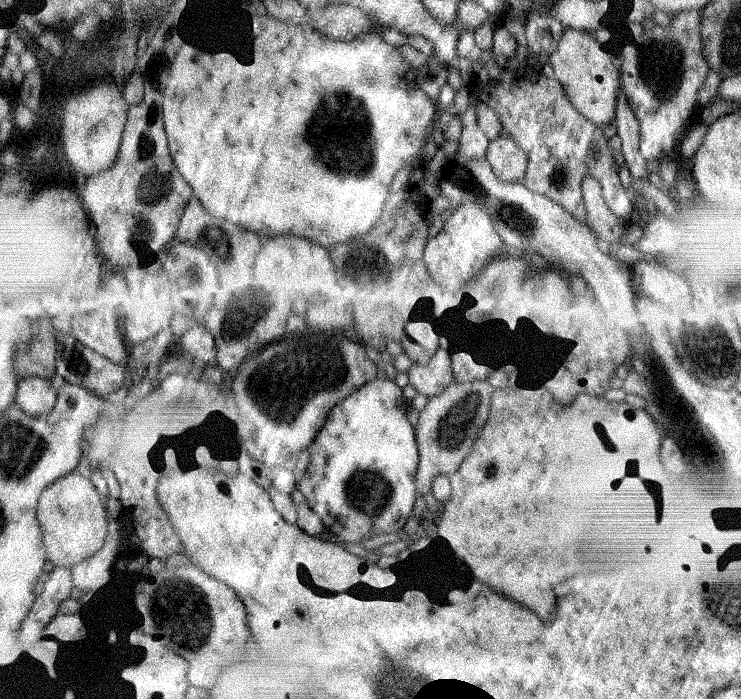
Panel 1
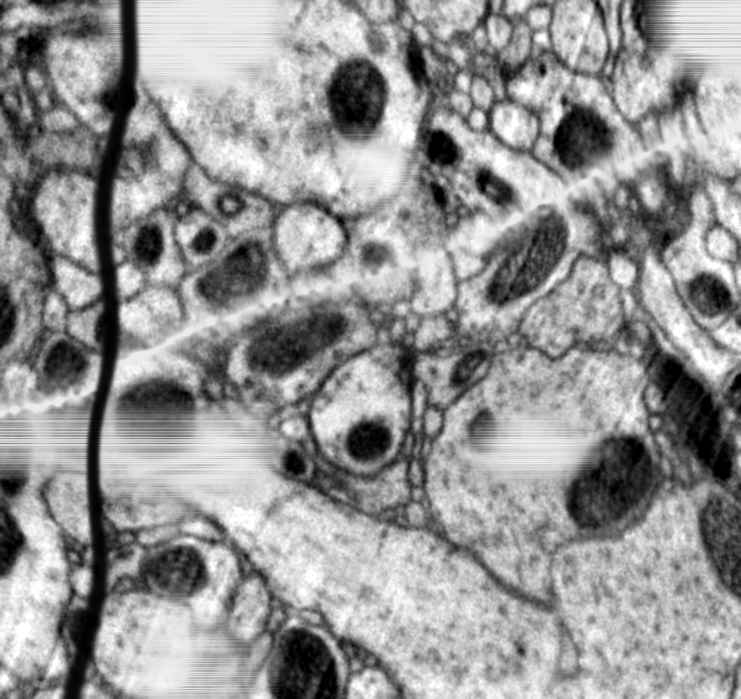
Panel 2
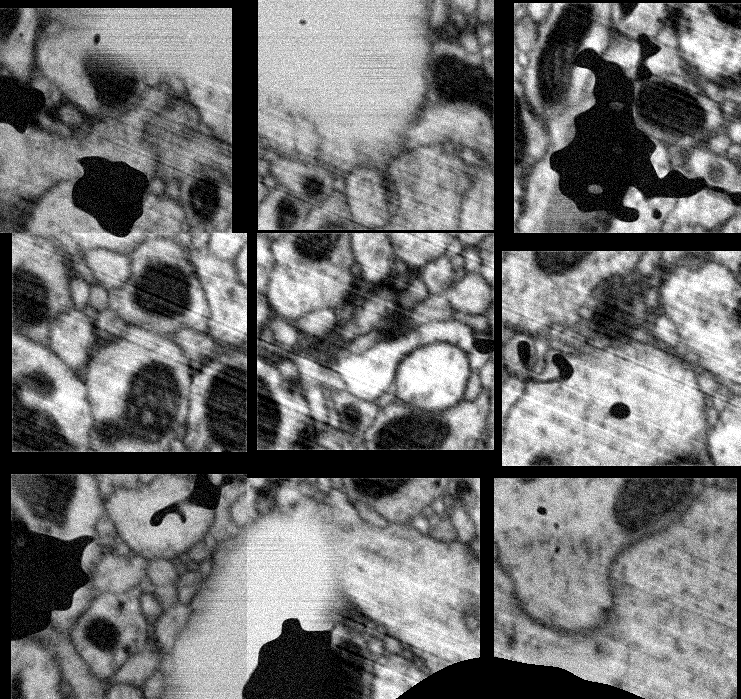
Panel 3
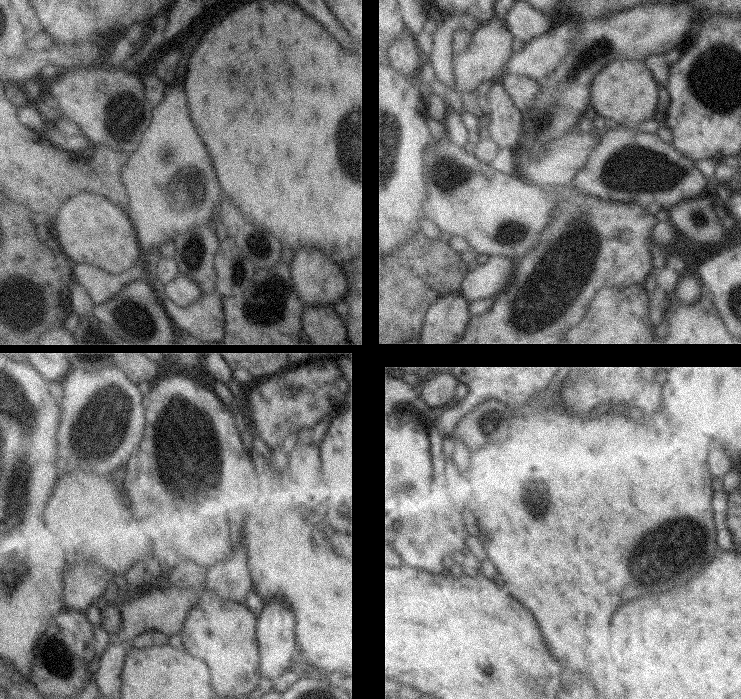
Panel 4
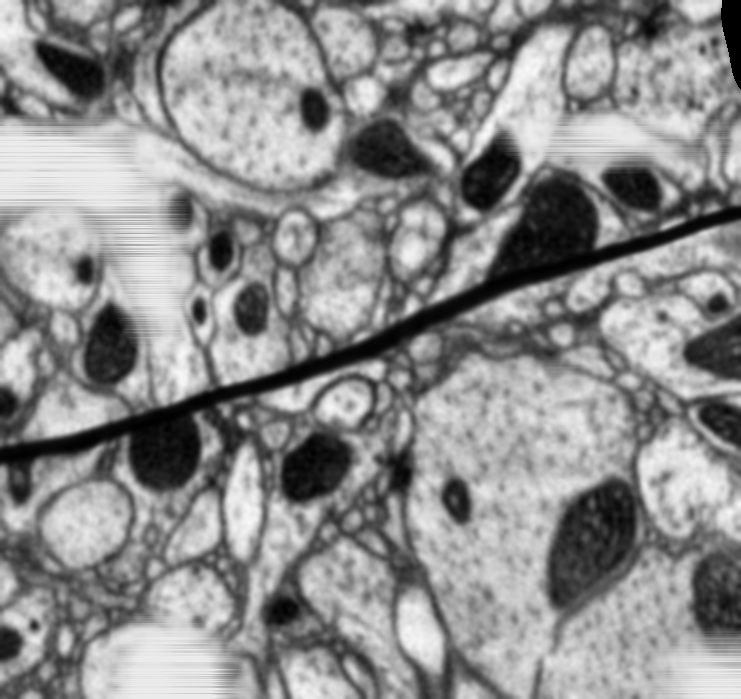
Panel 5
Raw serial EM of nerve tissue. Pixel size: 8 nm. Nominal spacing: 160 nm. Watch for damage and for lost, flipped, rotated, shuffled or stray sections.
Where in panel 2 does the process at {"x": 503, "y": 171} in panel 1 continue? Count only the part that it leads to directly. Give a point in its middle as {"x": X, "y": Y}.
{"x": 518, "y": 127}

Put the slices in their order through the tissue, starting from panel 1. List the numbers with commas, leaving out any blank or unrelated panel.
1, 2, 4, 3, 5

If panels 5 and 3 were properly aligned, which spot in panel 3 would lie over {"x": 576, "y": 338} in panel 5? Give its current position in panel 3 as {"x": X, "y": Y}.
{"x": 637, "y": 314}

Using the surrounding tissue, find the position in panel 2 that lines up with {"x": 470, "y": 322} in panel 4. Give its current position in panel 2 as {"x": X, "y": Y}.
{"x": 462, "y": 273}

